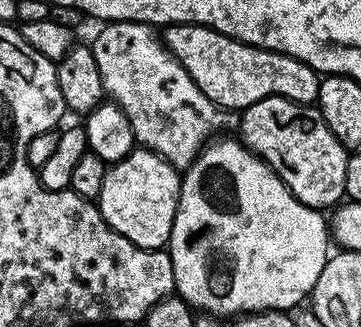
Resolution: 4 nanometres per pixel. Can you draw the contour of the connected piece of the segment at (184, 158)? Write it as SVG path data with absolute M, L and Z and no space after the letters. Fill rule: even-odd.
M113 20L101 28L104 29L90 41L90 47L94 62L98 62L98 70L102 74L105 97L117 104L122 114L126 114L139 147L157 152L177 170L187 170L213 139L212 131L220 124L221 109L212 104L210 98L202 94L202 90L198 90L194 78L190 78L190 74L186 74L183 66L172 57L172 53L158 39L157 33L156 36L152 33L155 32L153 25L139 24L133 20Z

